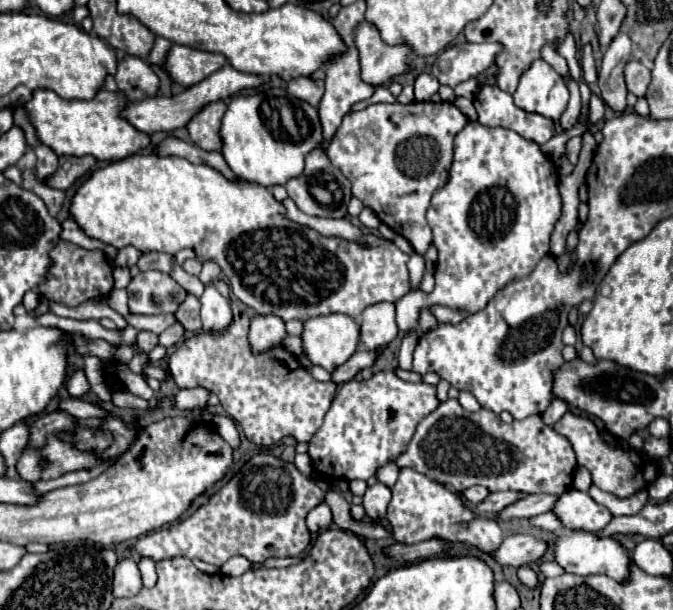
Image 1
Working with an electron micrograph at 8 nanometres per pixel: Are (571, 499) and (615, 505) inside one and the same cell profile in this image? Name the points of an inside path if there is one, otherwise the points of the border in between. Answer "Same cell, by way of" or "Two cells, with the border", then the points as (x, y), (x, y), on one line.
Two cells, with the border (587, 492), (592, 497), (592, 500), (608, 508), (613, 517)

